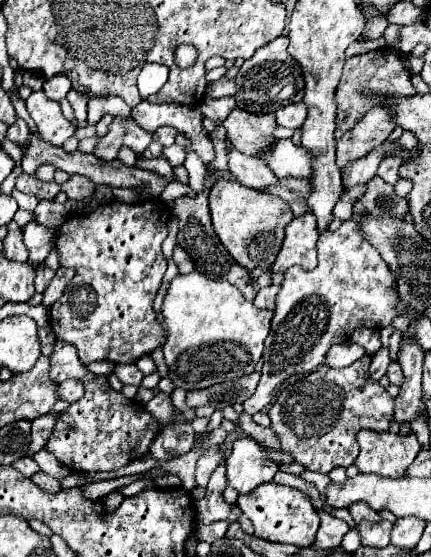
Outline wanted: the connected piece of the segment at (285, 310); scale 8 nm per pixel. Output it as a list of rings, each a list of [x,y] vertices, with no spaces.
[[[354,219],[344,221],[336,231],[326,231],[318,239],[318,267],[312,271],[304,271],[298,267],[292,267],[286,271],[286,279],[282,283],[282,291],[276,297],[276,309],[272,317],[272,329],[268,333],[268,341],[264,343],[264,367],[262,377],[258,383],[256,393],[244,401],[244,411],[254,415],[268,407],[280,393],[280,385],[298,373],[312,373],[324,363],[324,357],[328,349],[336,343],[348,341],[352,331],[358,327],[372,327],[372,329],[384,329],[388,327],[396,317],[398,305],[398,289],[396,279],[392,277],[388,265],[376,253],[372,245],[362,237],[358,223]]]

